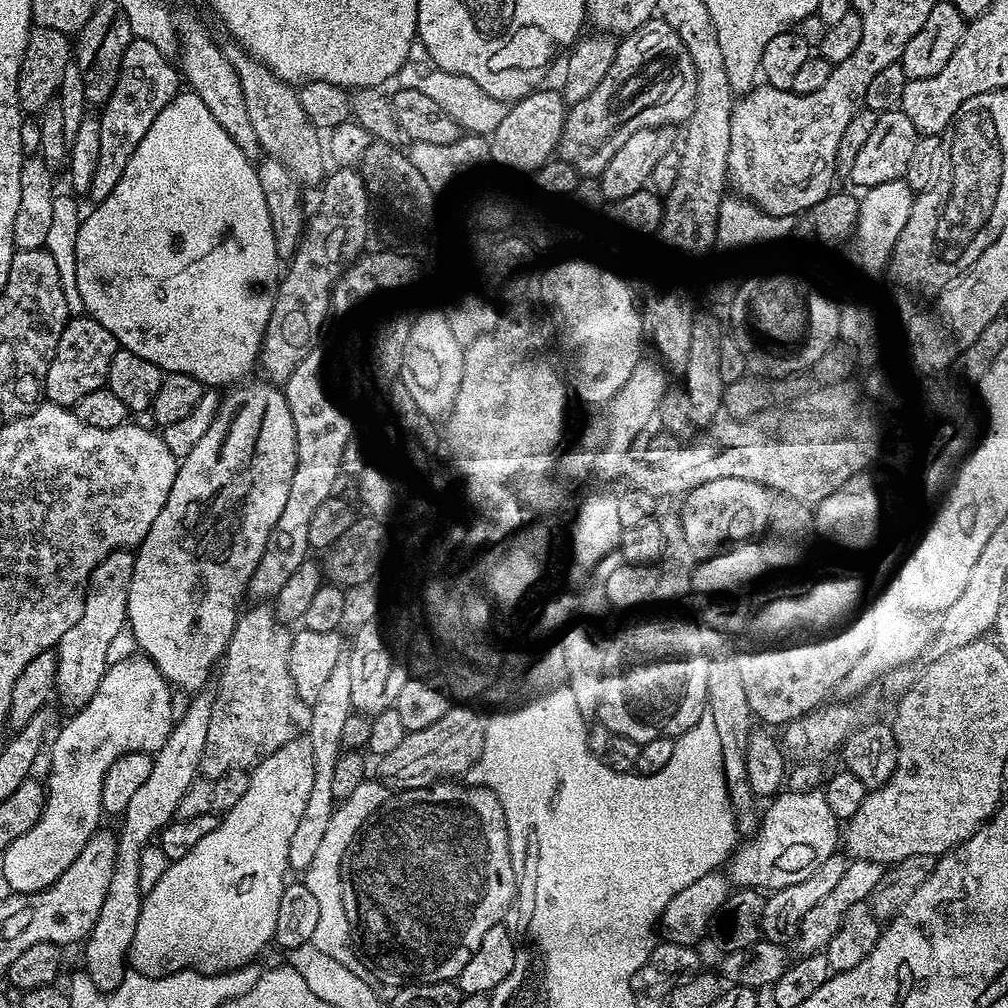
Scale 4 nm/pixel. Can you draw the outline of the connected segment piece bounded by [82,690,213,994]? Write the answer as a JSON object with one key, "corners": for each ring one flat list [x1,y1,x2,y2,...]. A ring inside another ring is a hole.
{"corners":[[201,690,191,697,184,713,175,717,170,734,163,746,152,756,150,775,146,782,130,798,126,810,119,817,120,832,116,836,116,865,114,878,110,878,110,890,102,910,98,910,98,922,88,931,83,941,83,971,94,982,99,992,113,992,124,981,130,971,128,951,134,938,134,926,138,926,138,914,142,899,140,888,140,859,144,856,144,847,153,843,154,837,166,825,172,823,178,802,190,790,196,777,198,766,202,762,202,750,206,750,206,733,210,727,210,710,213,693]]}

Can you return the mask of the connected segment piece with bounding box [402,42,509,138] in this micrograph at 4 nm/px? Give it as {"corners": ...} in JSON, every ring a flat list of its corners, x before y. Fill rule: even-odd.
{"corners":[[419,42,410,46,410,54,402,69,402,84,406,88,420,88,422,94,427,94,444,112,450,114,460,128,474,136,491,137,494,130,506,118,509,105,496,96,491,96,478,82,460,73,447,72,430,58,426,46]]}

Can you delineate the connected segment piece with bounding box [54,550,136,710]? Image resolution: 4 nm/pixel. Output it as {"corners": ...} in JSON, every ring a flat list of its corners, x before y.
{"corners":[[131,551,112,552,88,575,84,589,84,609,82,618,62,634,54,649,58,672,56,674,55,695,60,696,68,710,79,710,94,698,98,682,102,682,109,664,106,662,106,649,114,639,114,634,126,626,128,619,128,580,134,574,135,555]]}

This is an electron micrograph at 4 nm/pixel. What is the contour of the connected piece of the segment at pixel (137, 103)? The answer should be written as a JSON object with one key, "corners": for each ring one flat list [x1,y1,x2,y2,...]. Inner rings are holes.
{"corners":[[135,38,130,46,126,46,118,82,98,112,102,139,98,149,98,166,94,169,94,180,90,182,87,199,99,202,110,198,110,190,118,186,118,178,122,178,122,170,126,170,126,162,130,162,138,142,142,142,146,130,150,130,150,122,158,118,158,114,178,95,181,88,182,77,177,65,164,56,158,46]]}

